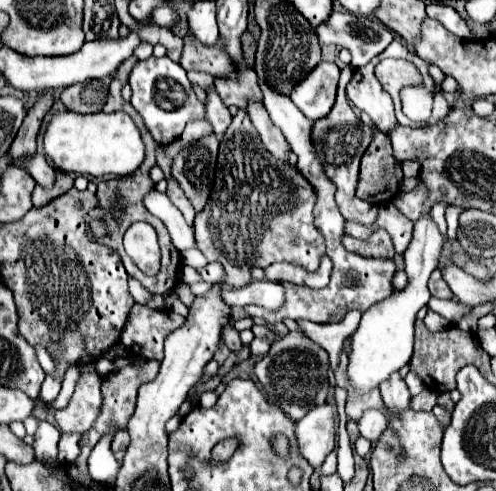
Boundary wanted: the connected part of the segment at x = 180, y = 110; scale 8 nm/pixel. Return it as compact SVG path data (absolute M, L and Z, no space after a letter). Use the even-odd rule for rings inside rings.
M149 57L137 61L129 75L129 85L133 89L131 105L143 117L149 133L159 145L173 143L181 133L187 121L203 117L203 103L195 97L195 91L185 75L185 69L179 63L173 63L169 57Z

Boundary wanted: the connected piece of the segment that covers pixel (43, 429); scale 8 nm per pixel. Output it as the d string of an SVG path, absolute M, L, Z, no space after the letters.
M39 421L37 433L35 433L35 455L37 459L43 459L45 465L57 463L57 441L59 441L59 429L51 425L49 421Z

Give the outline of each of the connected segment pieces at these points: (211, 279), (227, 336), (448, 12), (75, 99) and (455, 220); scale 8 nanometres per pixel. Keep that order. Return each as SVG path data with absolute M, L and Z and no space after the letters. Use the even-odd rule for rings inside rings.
M209 263L205 269L199 269L199 275L203 277L203 281L211 283L211 285L223 285L225 283L225 269L221 263Z
M231 325L223 327L223 333L221 333L221 341L223 341L223 345L225 345L225 347L229 347L231 351L239 351L239 349L241 349L239 333L237 333L237 331L235 331Z
M433 3L433 5L427 5L427 15L431 19L437 19L447 31L455 33L457 37L461 39L471 39L471 31L469 27L465 25L465 21L459 17L459 13L449 7L449 5L441 5L441 3Z
M89 79L85 83L63 89L61 101L67 109L77 113L97 113L107 101L107 85L101 79Z
M447 207L445 211L445 219L447 219L447 237L449 241L457 241L457 227L459 227L459 215L461 215L461 209L459 207Z

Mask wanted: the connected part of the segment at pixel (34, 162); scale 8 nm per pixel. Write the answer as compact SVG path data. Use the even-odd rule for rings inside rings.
M35 153L33 159L29 161L29 165L31 165L29 167L31 177L35 179L37 185L41 185L41 187L47 189L47 185L51 185L51 181L55 181L55 167L45 159L45 155Z

